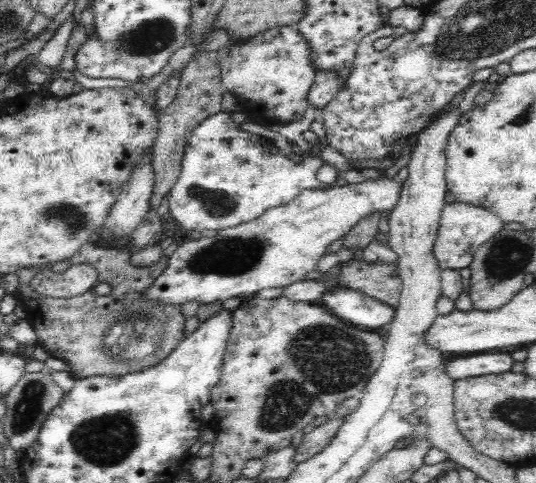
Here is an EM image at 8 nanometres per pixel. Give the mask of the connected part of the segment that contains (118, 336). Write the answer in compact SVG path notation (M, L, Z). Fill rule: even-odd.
M95 240L80 247L77 254L69 260L50 264L48 269L58 274L66 272L74 265L86 264L98 272L96 284L84 294L73 298L47 298L30 289L30 281L36 276L35 268L26 268L17 273L17 294L20 303L26 309L26 320L33 325L50 357L62 358L74 367L71 375L74 379L90 376L122 377L126 372L146 371L146 368L162 363L185 339L184 315L181 308L171 308L164 304L143 302L141 295L166 269L169 258L161 257L150 267L134 267L130 265L132 251L116 250ZM98 284L111 284L109 296L98 296L94 292Z

